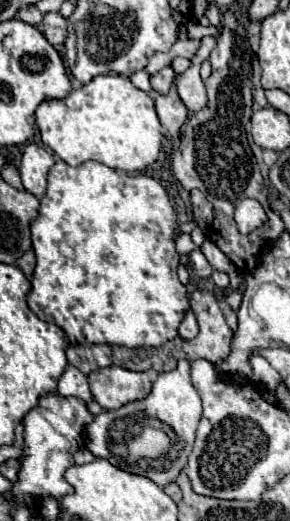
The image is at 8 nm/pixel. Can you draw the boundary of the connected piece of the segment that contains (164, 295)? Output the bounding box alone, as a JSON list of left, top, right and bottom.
[26,158,188,348]

